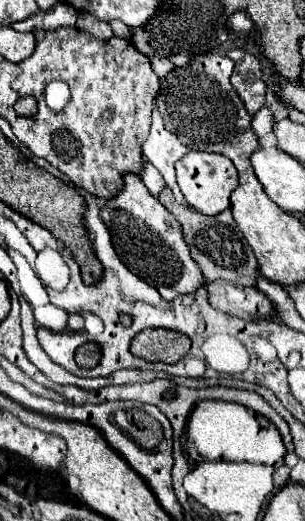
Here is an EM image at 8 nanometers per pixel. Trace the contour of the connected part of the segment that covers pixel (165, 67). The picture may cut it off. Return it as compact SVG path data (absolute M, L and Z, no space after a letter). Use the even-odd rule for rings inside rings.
M149 56L149 62L151 62L153 70L159 74L161 80L165 80L165 76L175 68L175 66L165 58L165 56Z

